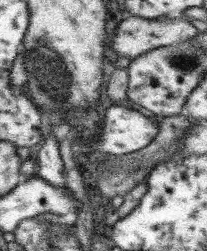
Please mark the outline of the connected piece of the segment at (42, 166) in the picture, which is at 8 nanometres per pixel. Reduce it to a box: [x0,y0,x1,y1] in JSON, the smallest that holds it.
[35,132,66,187]

